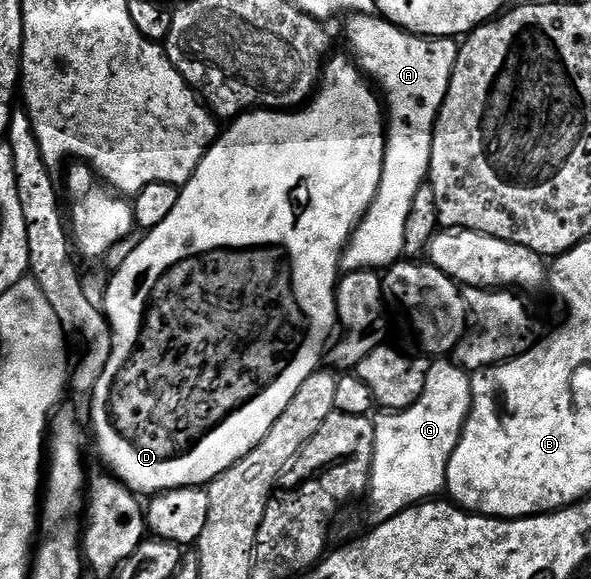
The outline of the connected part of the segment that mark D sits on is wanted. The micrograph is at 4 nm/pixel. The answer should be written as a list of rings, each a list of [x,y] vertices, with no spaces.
[[[348,55],[335,56],[328,61],[329,69],[328,64],[324,69],[325,81],[320,81],[319,91],[307,106],[296,110],[246,112],[228,125],[229,132],[222,131],[218,135],[203,162],[199,162],[193,177],[181,188],[175,210],[171,210],[159,226],[148,229],[142,235],[145,237],[126,254],[125,261],[118,266],[117,273],[105,288],[103,312],[113,323],[113,328],[109,355],[105,358],[97,384],[91,389],[93,405],[89,408],[89,420],[93,423],[97,452],[109,467],[106,469],[142,497],[152,498],[176,488],[208,486],[219,474],[255,450],[263,438],[267,438],[267,430],[271,430],[271,426],[275,426],[275,418],[291,406],[291,398],[295,398],[299,386],[303,386],[312,372],[322,367],[323,353],[337,324],[337,285],[345,249],[381,188],[387,143],[387,112],[382,97]]]

